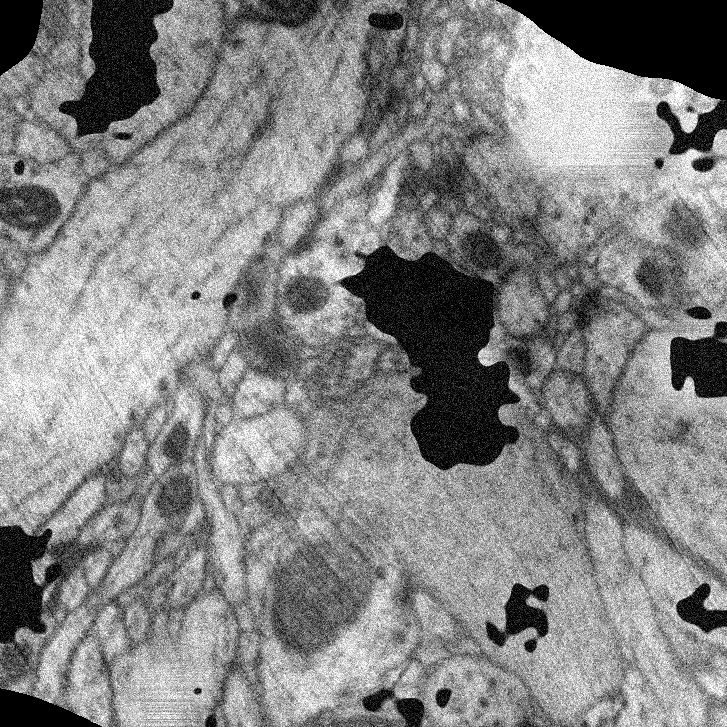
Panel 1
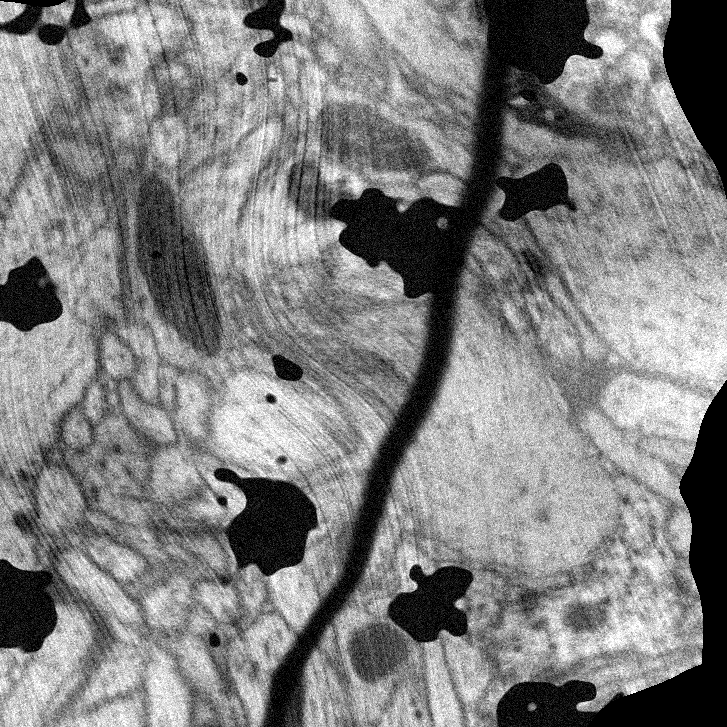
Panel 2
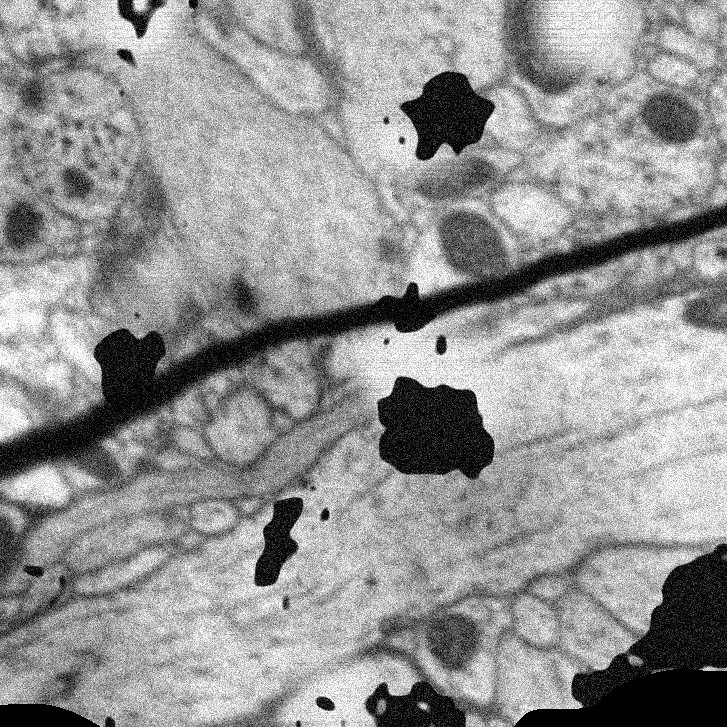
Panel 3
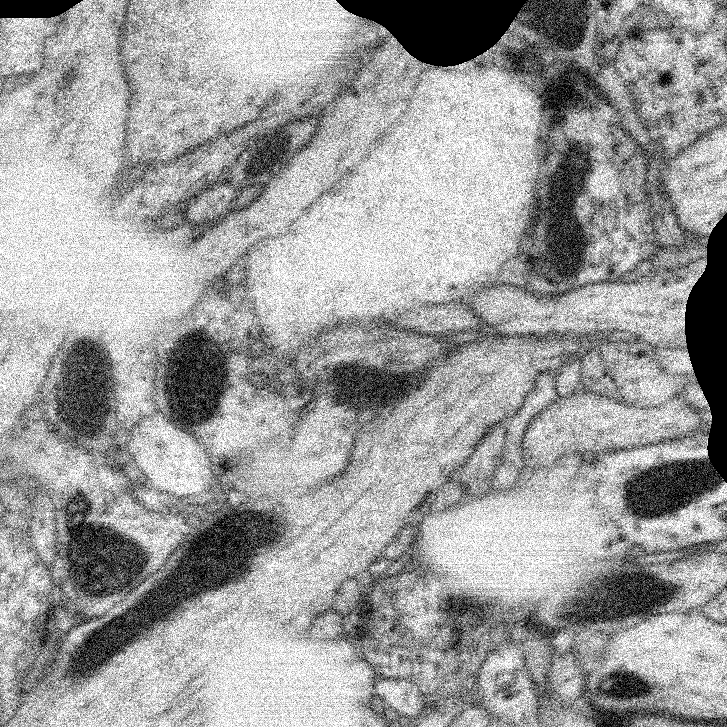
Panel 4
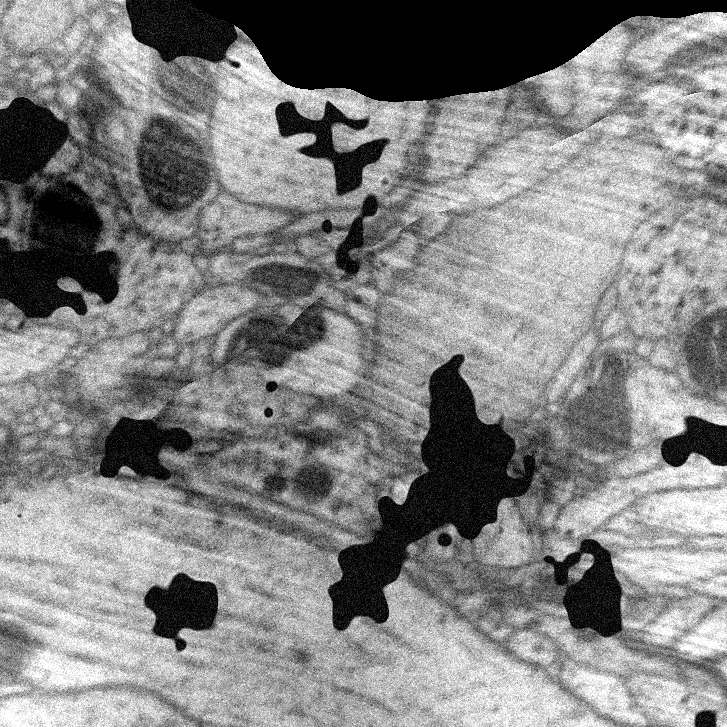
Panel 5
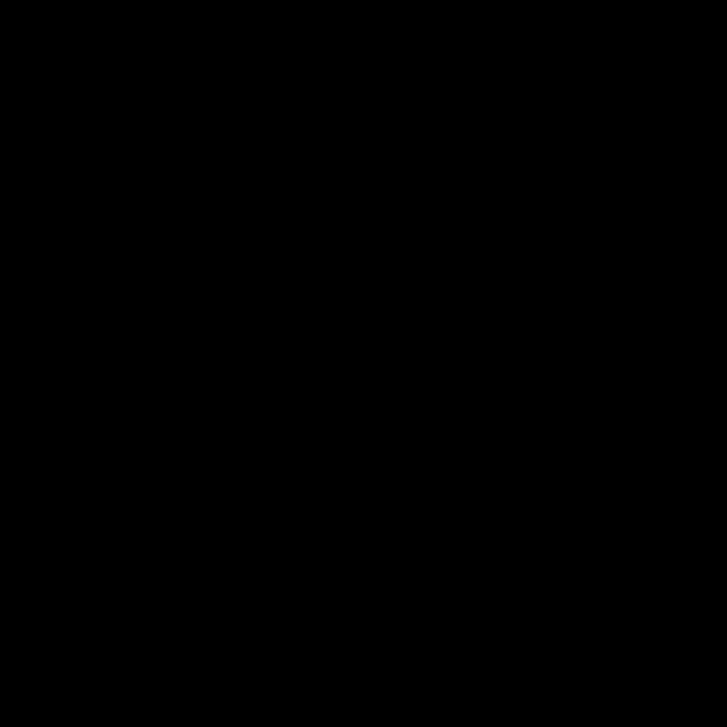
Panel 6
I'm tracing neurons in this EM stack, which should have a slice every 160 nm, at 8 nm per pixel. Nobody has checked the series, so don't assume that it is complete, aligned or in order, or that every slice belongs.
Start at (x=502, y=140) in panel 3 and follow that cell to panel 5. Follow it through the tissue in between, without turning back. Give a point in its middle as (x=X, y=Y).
(x=230, y=217)

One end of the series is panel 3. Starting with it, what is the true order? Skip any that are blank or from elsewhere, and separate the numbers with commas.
3, 5, 1, 2, 4

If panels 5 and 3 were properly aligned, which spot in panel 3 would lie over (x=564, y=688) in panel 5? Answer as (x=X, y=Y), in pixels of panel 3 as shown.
(x=193, y=556)

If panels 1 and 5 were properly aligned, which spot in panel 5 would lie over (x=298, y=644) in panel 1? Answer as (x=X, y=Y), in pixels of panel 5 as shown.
(x=625, y=435)

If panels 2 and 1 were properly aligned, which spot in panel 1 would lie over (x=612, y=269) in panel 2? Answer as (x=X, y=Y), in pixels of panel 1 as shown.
(x=687, y=446)

